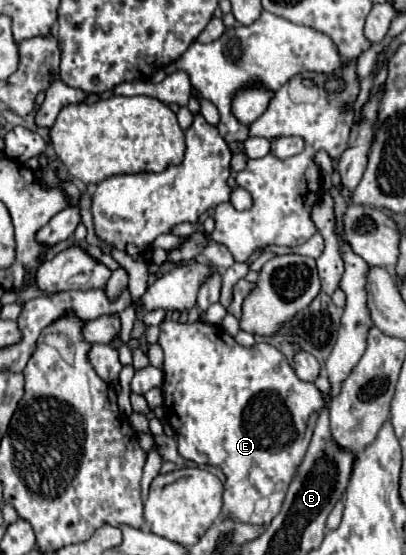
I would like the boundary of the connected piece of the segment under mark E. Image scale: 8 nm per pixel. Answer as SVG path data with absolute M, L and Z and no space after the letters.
M165 319L159 329L159 345L165 353L163 409L177 435L179 453L185 459L195 461L197 465L217 465L225 473L225 517L239 523L269 525L279 513L287 487L311 441L317 413L323 405L321 393L313 383L303 383L301 379L297 379L285 355L269 343L241 347L225 329L203 321L181 323L175 319Z

